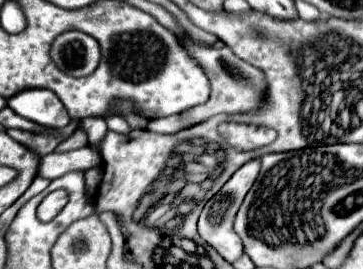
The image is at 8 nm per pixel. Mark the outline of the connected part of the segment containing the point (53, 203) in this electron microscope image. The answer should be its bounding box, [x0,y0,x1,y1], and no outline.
[37,189,67,223]

